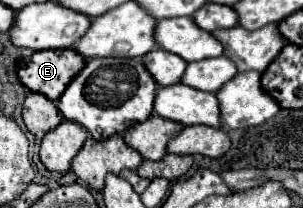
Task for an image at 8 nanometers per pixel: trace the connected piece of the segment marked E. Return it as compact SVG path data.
M50 49L20 59L16 73L28 91L42 93L56 101L82 67L84 61L78 53L70 53L70 49Z

